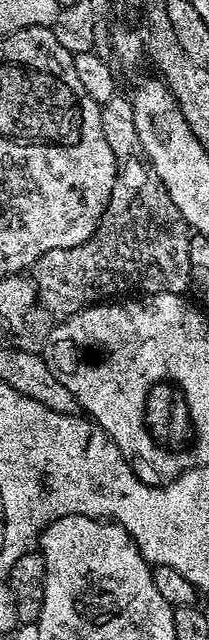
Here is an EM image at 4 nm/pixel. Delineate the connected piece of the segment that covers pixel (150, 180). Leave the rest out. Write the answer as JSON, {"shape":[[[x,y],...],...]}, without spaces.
{"shape":[[[117,93],[103,103],[101,125],[105,129],[105,141],[113,149],[113,157],[119,162],[119,173],[115,176],[115,184],[109,197],[109,205],[89,241],[77,245],[73,249],[51,250],[42,254],[31,268],[31,277],[36,284],[36,294],[40,305],[56,320],[62,321],[93,307],[97,303],[110,300],[112,297],[123,297],[128,293],[173,293],[183,295],[191,285],[191,270],[189,269],[189,245],[193,232],[187,226],[185,217],[181,217],[181,209],[173,205],[173,197],[165,189],[161,177],[157,177],[151,164],[143,154],[143,146],[139,134],[134,129],[132,100]]]}

